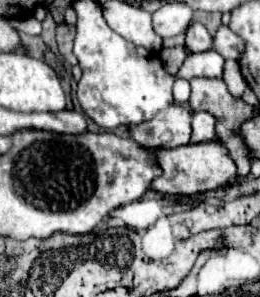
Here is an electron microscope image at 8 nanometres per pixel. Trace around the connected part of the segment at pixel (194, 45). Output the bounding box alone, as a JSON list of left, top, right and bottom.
[185,22,213,52]

